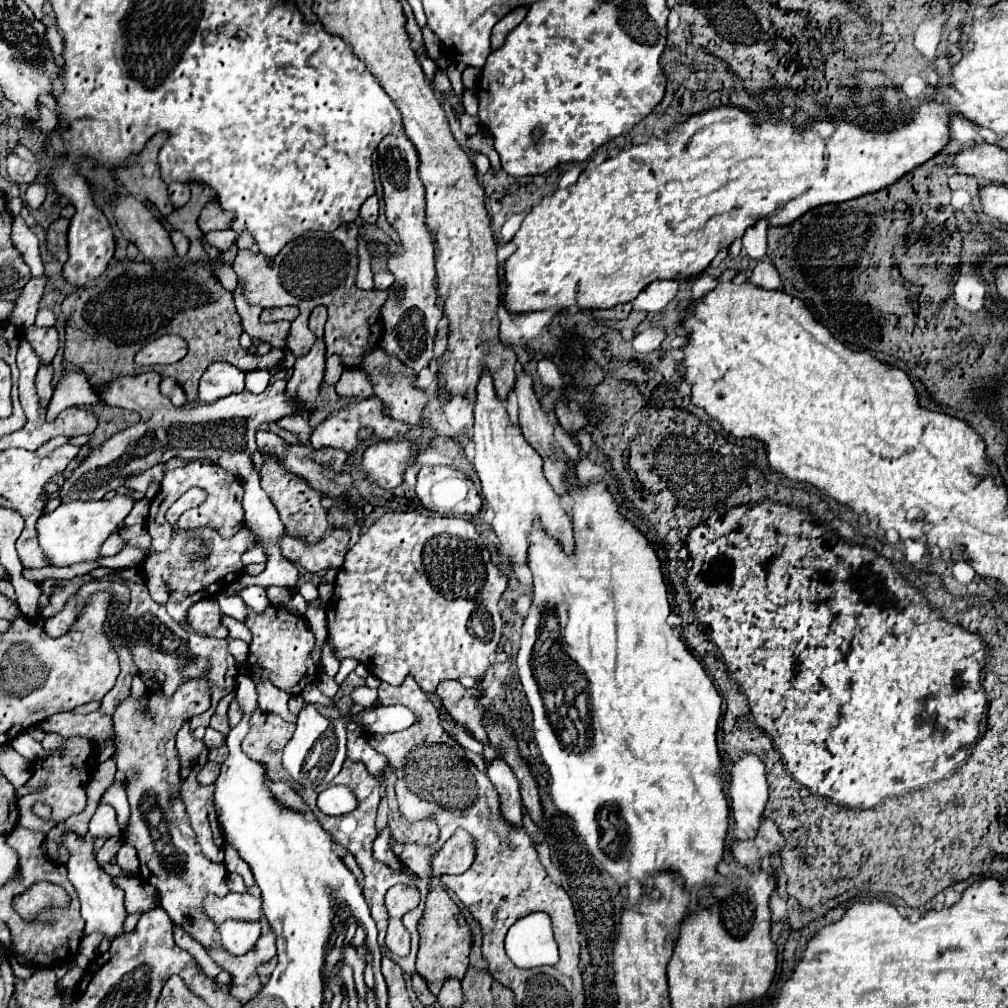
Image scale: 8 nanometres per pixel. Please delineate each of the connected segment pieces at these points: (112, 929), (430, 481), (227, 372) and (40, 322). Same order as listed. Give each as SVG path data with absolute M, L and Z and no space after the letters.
M63 832L61 842L69 852L69 860L65 862L65 866L69 872L69 880L81 900L81 916L85 920L85 934L99 930L105 936L115 938L117 934L123 932L123 920L127 918L125 906L123 906L123 890L113 884L113 878L97 862L93 852L93 842L85 842L75 832Z
M421 466L415 492L427 510L449 516L477 516L483 504L475 484L463 472L445 466Z
M215 362L211 364L199 380L197 400L203 404L217 402L233 392L241 392L245 388L245 374L237 370L229 362Z
M43 308L43 310L39 310L39 312L37 312L37 318L35 318L34 322L35 326L49 328L51 326L56 326L56 324L57 316L55 316L55 312L53 312L53 310Z

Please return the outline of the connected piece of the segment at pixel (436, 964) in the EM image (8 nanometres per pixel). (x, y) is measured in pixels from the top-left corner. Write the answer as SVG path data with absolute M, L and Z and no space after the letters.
M435 886L429 890L425 900L423 916L417 924L419 930L419 952L417 952L417 972L427 980L429 990L433 994L439 994L443 982L447 978L463 978L467 964L469 964L469 952L471 952L471 926L465 922L461 910L457 904L449 898L449 894Z

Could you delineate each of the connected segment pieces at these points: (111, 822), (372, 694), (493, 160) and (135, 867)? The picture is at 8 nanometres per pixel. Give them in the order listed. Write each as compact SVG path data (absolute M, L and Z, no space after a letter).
M99 804L97 812L93 814L89 822L89 832L95 838L103 836L119 836L119 826L117 826L116 812L109 804Z
M361 686L353 690L351 697L355 704L359 704L364 708L370 708L375 705L378 693L377 689Z
M480 131L475 135L468 138L466 142L470 152L479 152L485 154L490 159L491 168L494 171L501 169L501 163L498 153L496 152L493 144L493 138L489 133Z
M123 844L123 846L119 848L119 852L117 852L117 864L119 864L123 870L127 870L127 872L131 872L131 874L137 876L137 872L139 872L139 862L137 862L135 848L129 846L129 844Z

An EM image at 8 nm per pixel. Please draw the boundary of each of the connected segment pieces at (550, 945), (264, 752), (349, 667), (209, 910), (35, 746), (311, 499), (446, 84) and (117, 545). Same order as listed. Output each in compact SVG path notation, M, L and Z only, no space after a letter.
M535 912L517 920L507 932L505 950L519 968L555 964L559 954L551 930L551 918L543 912Z
M257 708L257 712L251 714L249 732L243 738L243 752L257 762L265 762L265 766L269 766L269 778L273 780L273 770L283 768L283 748L293 738L293 730L295 724L285 722L273 712L263 714Z
M343 658L343 660L341 660L341 670L339 670L339 674L335 676L335 680L337 680L337 684L343 684L343 680L345 680L345 676L347 676L349 672L353 672L357 664L359 664L359 662L357 662L355 658Z
M229 892L223 898L217 896L205 896L203 898L203 914L213 920L215 926L229 918L249 918L249 920L259 920L261 914L261 900L253 898L249 892L243 894L233 894Z
M23 732L23 734L19 734L13 742L11 742L11 746L23 756L23 758L27 758L27 760L35 760L35 758L45 758L49 752L43 748L43 744L41 742L37 742L37 740L33 740L27 732Z
M269 456L263 462L259 476L261 476L261 488L267 492L267 496L271 498L273 506L277 508L277 512L281 516L281 522L285 524L285 532L293 534L295 538L305 538L305 542L319 542L325 536L325 530L329 528L327 510L321 504L325 494L319 490L313 490L305 482L305 478L283 468L283 464L279 462L277 456Z
M436 72L436 75L432 81L432 86L436 91L439 92L453 92L451 83L447 77L446 72Z
M113 532L101 546L99 550L99 558L111 558L111 556L117 556L123 548L127 546L127 542L121 538L119 532Z

